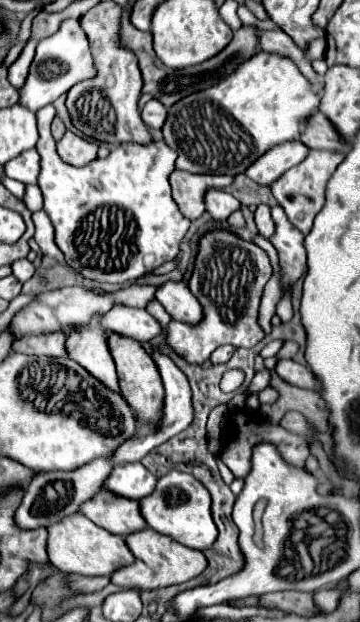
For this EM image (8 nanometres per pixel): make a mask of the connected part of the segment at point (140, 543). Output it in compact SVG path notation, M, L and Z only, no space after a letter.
M144 528L142 532L134 532L134 534L126 536L126 544L130 546L132 554L136 556L136 562L132 566L116 570L110 576L112 584L122 586L122 588L136 588L136 590L166 588L166 586L188 582L206 570L206 556L200 550L188 548L188 546L172 540L170 536L158 534L152 528Z

